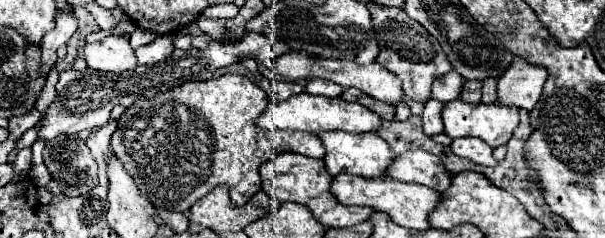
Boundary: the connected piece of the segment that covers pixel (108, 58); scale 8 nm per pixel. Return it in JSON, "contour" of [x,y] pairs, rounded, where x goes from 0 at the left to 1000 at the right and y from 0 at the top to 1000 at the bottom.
{"contour":[[[179,151],[169,176],[139,193],[139,252],[145,286],[162,303],[208,303],[225,286],[225,235],[205,151]]]}

